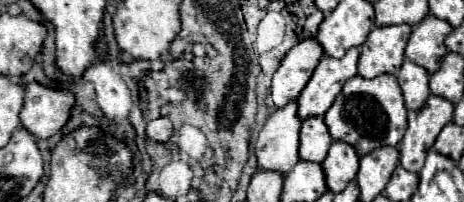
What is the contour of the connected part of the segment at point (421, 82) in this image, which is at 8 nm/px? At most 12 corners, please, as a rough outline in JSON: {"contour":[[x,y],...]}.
{"contour":[[402,64],[398,82],[408,110],[418,110],[430,96],[422,66]]}

